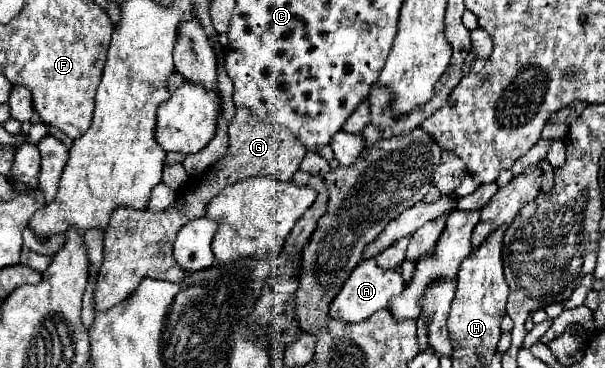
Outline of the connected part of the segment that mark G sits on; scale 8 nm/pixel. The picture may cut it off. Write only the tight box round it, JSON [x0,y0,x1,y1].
[94,108,306,310]

